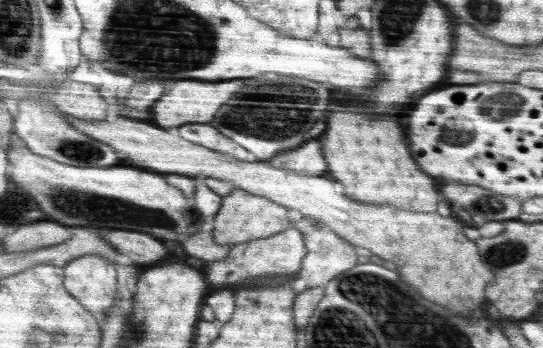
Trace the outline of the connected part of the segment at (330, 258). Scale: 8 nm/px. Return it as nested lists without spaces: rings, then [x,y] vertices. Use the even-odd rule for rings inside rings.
[[[304,217],[298,223],[294,221],[294,227],[301,230],[305,234],[305,242],[308,244],[309,254],[305,257],[304,263],[301,264],[301,271],[297,273],[296,277],[303,282],[305,289],[310,287],[322,287],[326,285],[332,277],[344,273],[347,269],[354,267],[359,258],[359,250],[346,242],[344,237],[340,237],[338,233],[330,229],[324,223],[312,219],[312,217]]]

